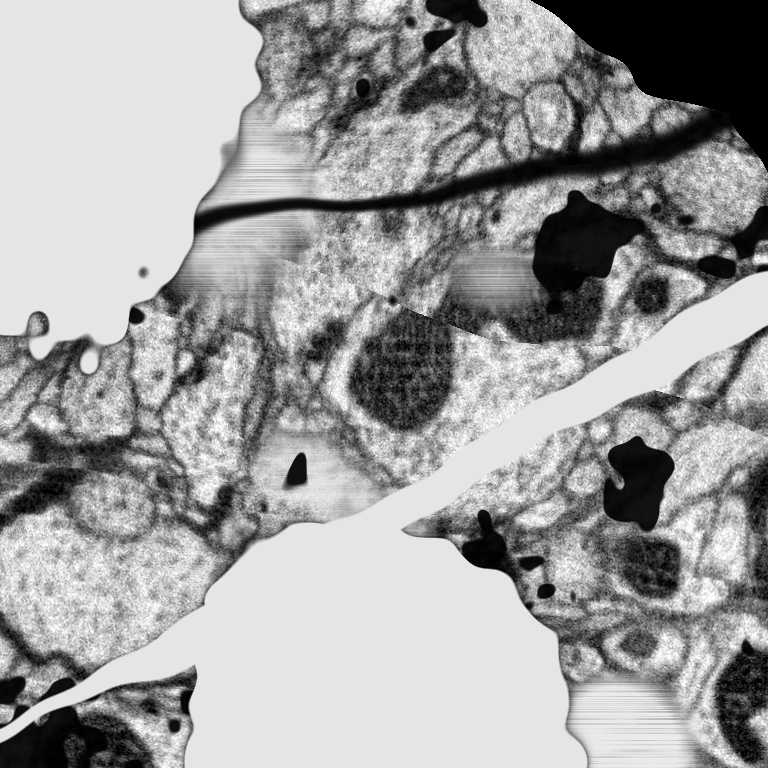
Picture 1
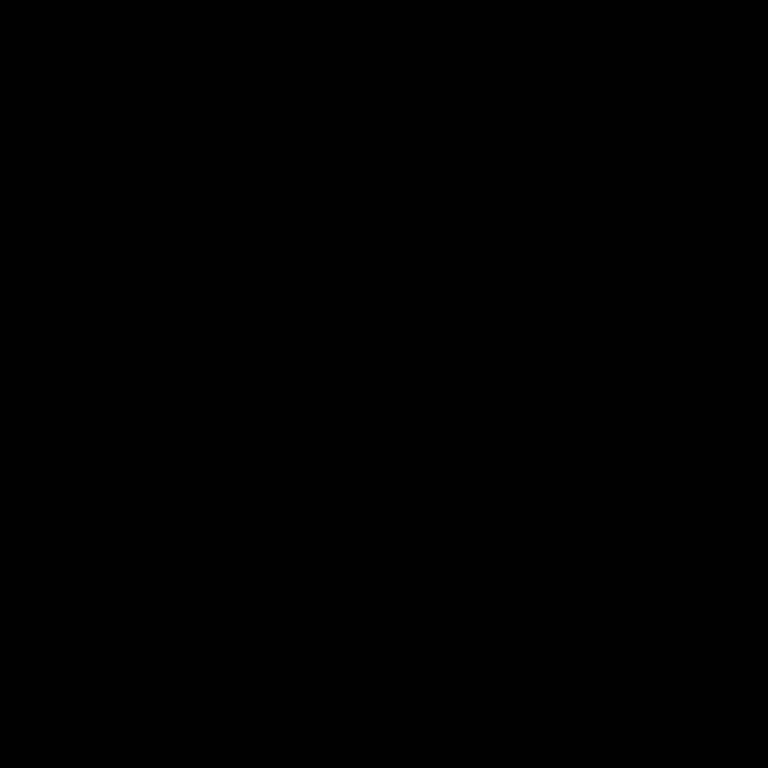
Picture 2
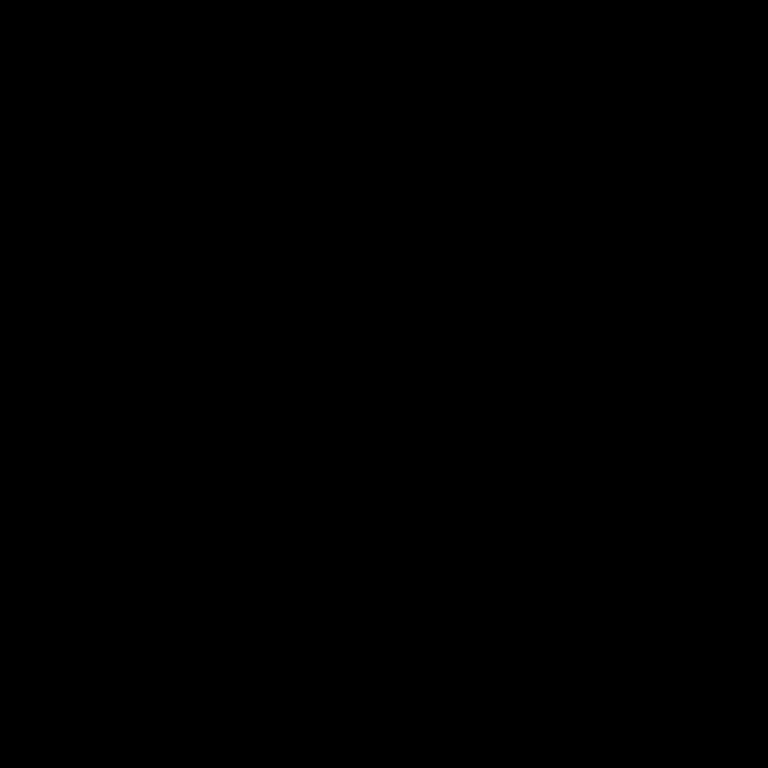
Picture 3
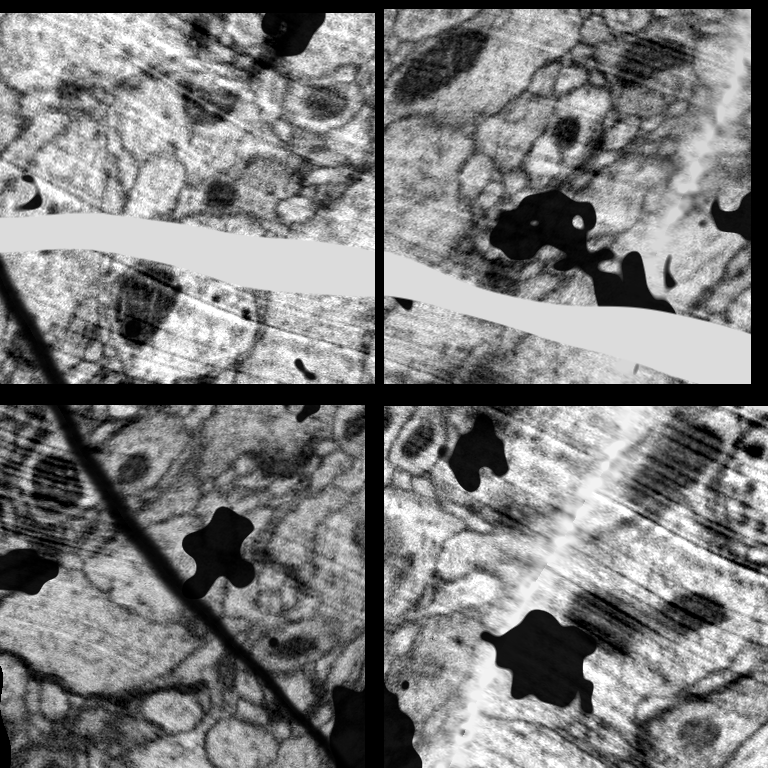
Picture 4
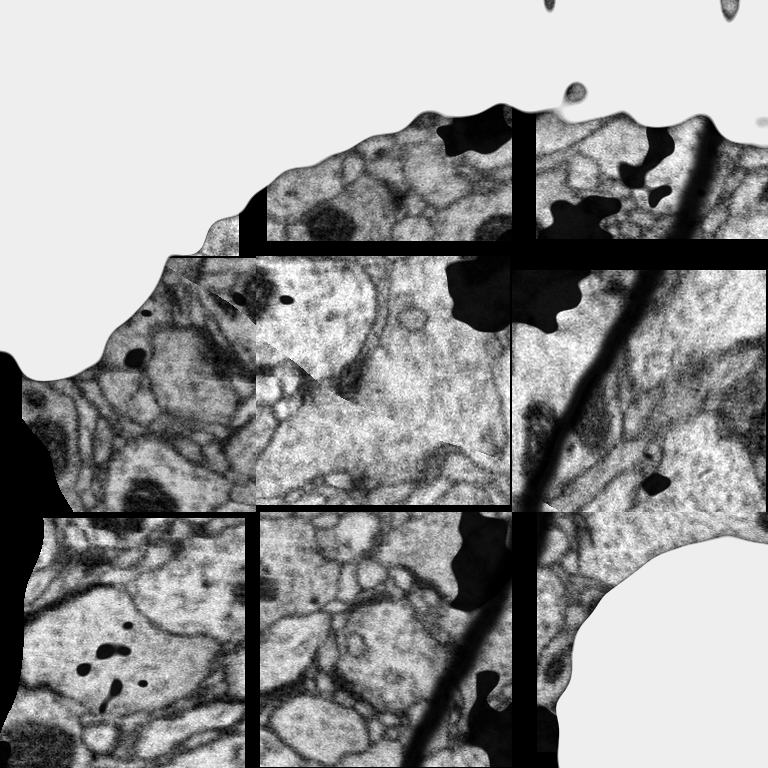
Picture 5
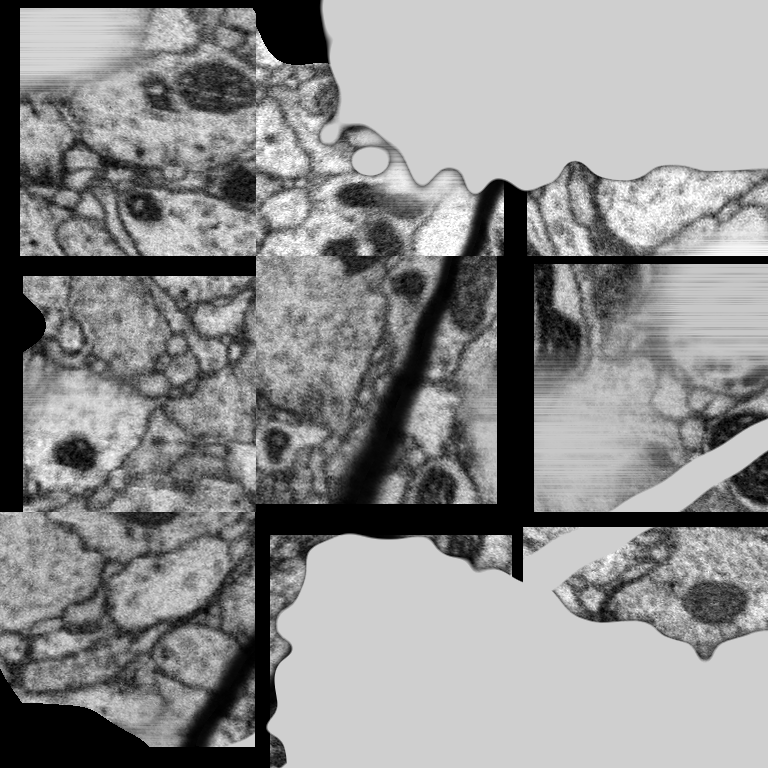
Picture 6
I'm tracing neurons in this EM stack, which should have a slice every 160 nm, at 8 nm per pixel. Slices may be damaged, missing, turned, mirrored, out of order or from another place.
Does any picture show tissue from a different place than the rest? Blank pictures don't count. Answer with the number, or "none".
none

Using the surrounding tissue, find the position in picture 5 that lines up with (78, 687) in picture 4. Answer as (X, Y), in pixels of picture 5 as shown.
(113, 708)

